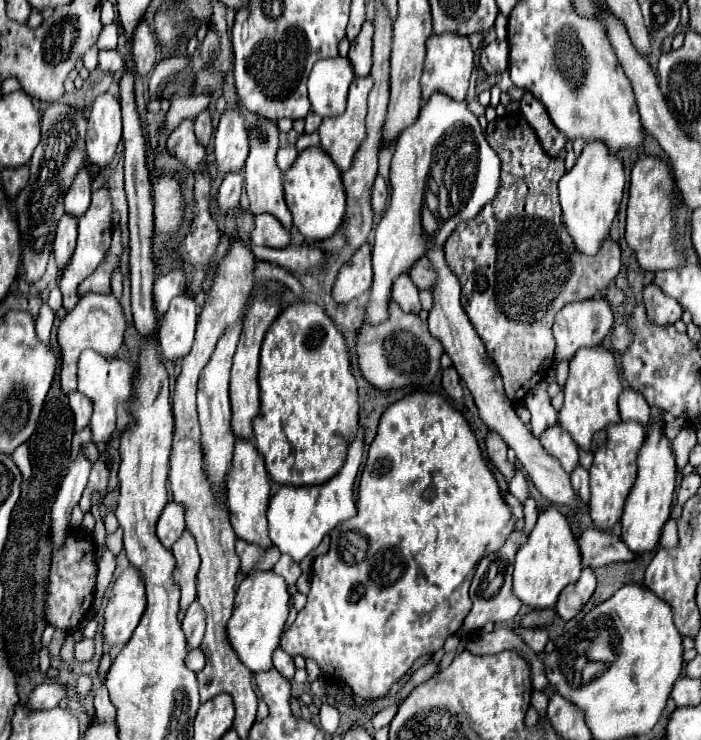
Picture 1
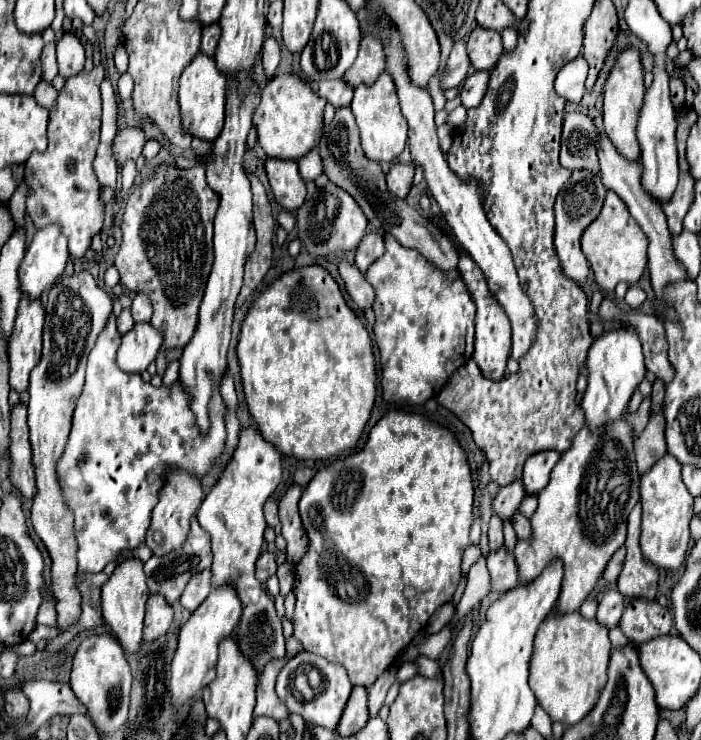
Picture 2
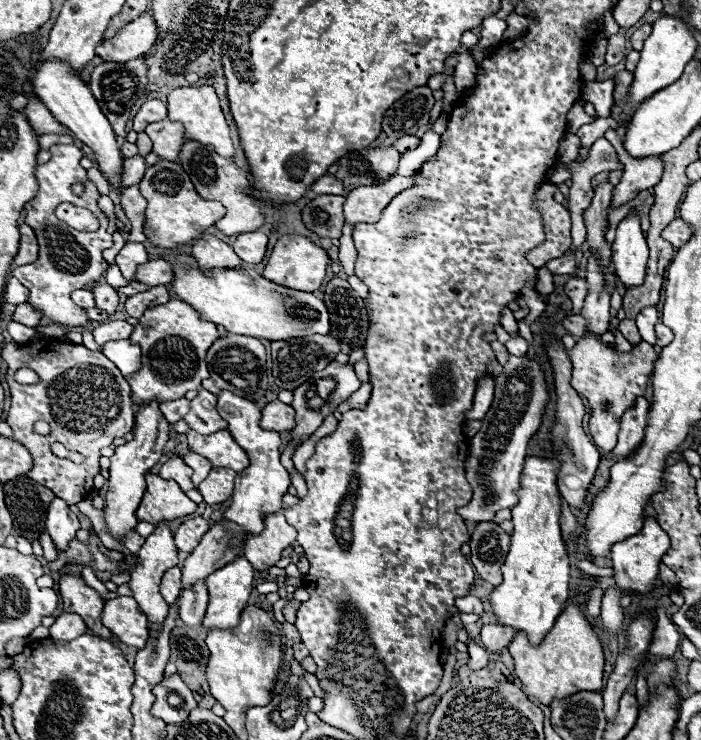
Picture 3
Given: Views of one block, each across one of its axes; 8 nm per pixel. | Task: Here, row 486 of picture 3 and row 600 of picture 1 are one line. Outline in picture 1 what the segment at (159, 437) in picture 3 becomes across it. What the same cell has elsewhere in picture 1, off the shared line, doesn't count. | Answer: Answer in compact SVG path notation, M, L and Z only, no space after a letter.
M130 566L112 586L102 626L104 642L108 646L124 646L144 614L146 596L144 580L140 578L142 576Z

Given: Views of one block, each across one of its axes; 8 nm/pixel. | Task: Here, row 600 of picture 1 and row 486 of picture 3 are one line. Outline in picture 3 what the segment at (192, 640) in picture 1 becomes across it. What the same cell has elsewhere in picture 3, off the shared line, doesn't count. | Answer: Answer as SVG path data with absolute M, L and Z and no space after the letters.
M188 452L188 454L184 456L184 462L194 470L194 474L192 474L192 484L194 484L194 488L198 488L198 484L210 474L212 464L210 464L204 456L200 456L200 454L196 454L196 452Z

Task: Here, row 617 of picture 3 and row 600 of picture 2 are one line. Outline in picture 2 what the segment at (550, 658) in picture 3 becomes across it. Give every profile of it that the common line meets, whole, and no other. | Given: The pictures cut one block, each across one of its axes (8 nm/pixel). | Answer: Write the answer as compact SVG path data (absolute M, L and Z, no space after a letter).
M626 412L620 420L614 420L612 424L606 424L604 428L582 428L574 440L572 448L568 448L558 464L554 466L550 474L548 486L538 494L538 508L530 518L532 524L532 536L528 540L518 540L516 542L516 564L520 572L520 582L528 584L532 582L544 566L554 560L562 558L564 562L564 582L562 582L562 592L558 598L558 612L574 612L580 608L580 604L588 598L588 594L594 590L596 580L602 576L604 566L612 558L612 554L624 544L626 540L626 520L632 508L636 506L640 494L638 494L638 468L634 460L634 430L628 422L630 412Z

